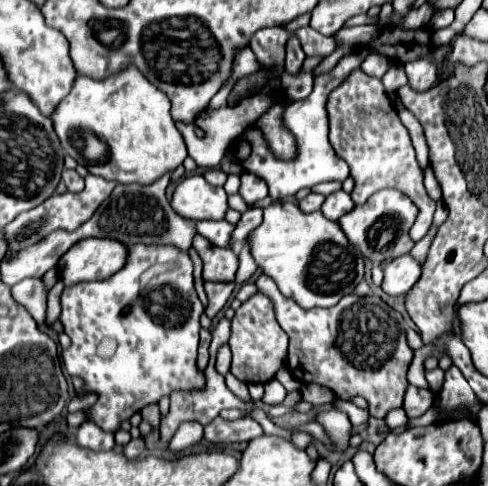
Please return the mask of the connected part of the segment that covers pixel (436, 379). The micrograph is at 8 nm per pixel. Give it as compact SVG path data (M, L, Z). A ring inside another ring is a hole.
M435 368L435 370L427 370L425 372L425 378L427 378L427 382L429 382L429 388L431 388L431 392L435 392L435 390L439 390L441 388L441 384L443 384L443 370L441 368Z

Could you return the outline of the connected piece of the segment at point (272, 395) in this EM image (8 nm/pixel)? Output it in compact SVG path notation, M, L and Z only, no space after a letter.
M271 380L265 384L265 394L263 394L263 402L268 405L277 405L283 402L287 395L287 391L277 380Z

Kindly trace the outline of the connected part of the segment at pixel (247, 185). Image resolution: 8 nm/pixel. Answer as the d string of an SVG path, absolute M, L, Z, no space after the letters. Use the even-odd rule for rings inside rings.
M245 172L245 174L241 174L241 190L239 190L239 194L243 196L243 200L247 204L255 204L255 202L263 200L269 194L269 190L267 190L267 184L263 180L255 178L255 174Z

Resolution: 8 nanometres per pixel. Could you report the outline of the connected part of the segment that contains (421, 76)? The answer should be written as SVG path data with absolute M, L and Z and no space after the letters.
M415 60L405 66L405 74L409 78L409 86L415 92L429 90L437 80L437 68L429 60Z

